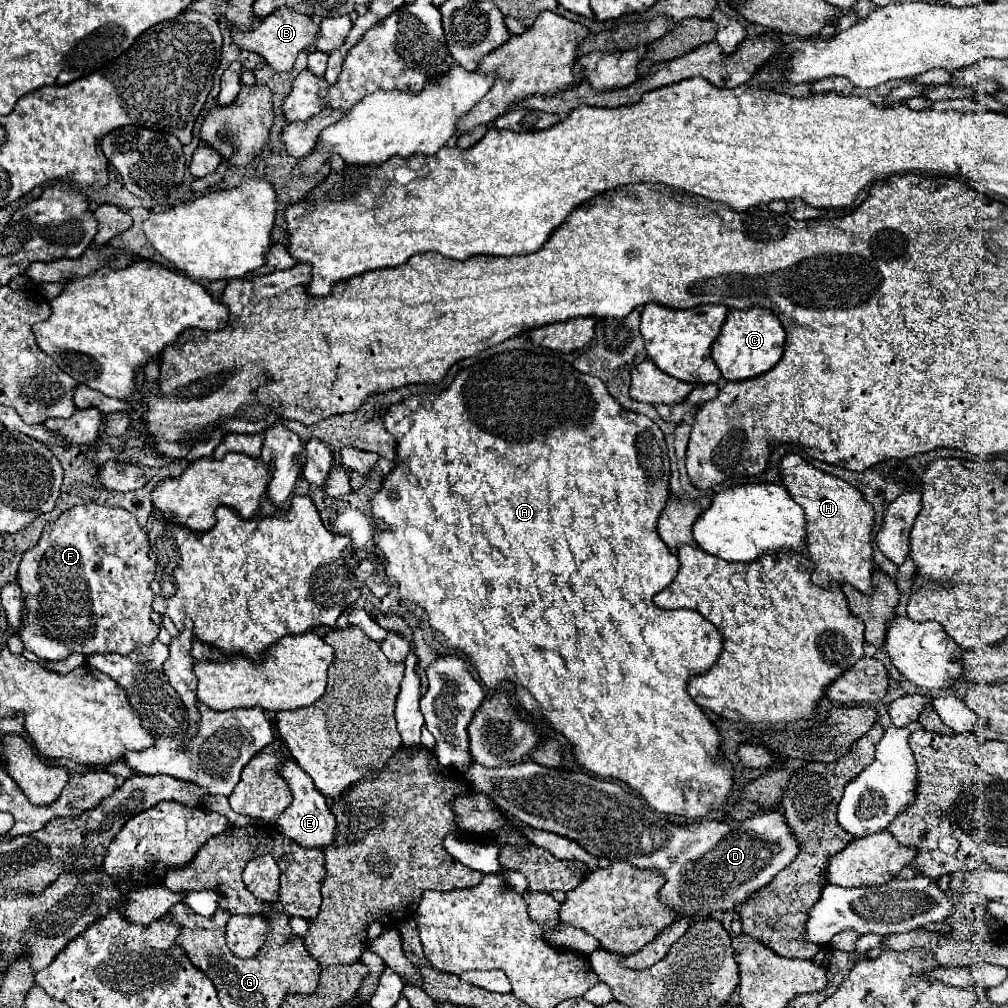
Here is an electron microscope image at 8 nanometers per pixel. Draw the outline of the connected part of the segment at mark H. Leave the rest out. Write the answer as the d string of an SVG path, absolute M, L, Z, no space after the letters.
M786 455L780 463L780 471L784 487L788 489L792 499L802 505L806 513L808 551L810 559L816 565L812 581L820 587L826 587L832 581L840 585L850 583L860 593L872 595L872 573L876 569L874 549L870 543L870 533L876 515L872 505L864 501L864 495L856 487L812 467L800 455Z

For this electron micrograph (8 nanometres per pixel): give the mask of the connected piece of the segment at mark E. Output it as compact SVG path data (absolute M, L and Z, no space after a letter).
M286 761L284 767L280 767L280 775L286 779L286 783L292 789L292 803L290 807L280 815L280 821L276 821L278 829L294 839L298 845L302 847L318 847L318 849L326 849L328 845L332 845L334 837L336 837L336 817L330 811L330 805L326 801L326 797L314 787L314 781L294 763L294 761Z

